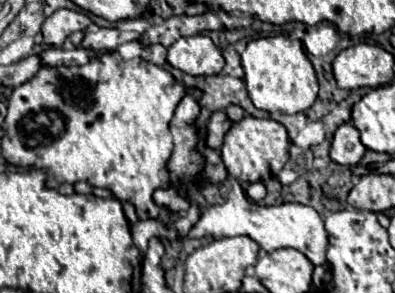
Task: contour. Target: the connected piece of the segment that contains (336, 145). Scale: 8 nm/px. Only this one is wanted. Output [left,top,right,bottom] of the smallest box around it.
[330,123,366,167]

